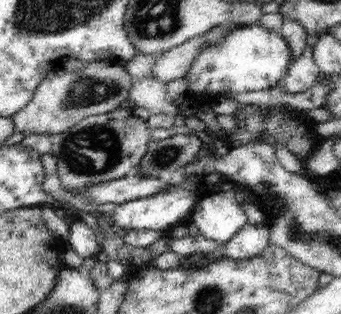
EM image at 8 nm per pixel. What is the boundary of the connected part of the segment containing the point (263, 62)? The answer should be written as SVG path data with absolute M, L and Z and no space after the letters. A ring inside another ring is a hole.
M259 24L241 25L223 36L217 44L201 50L183 76L189 83L190 100L212 102L228 91L246 93L276 86L292 65L291 49L285 37Z

